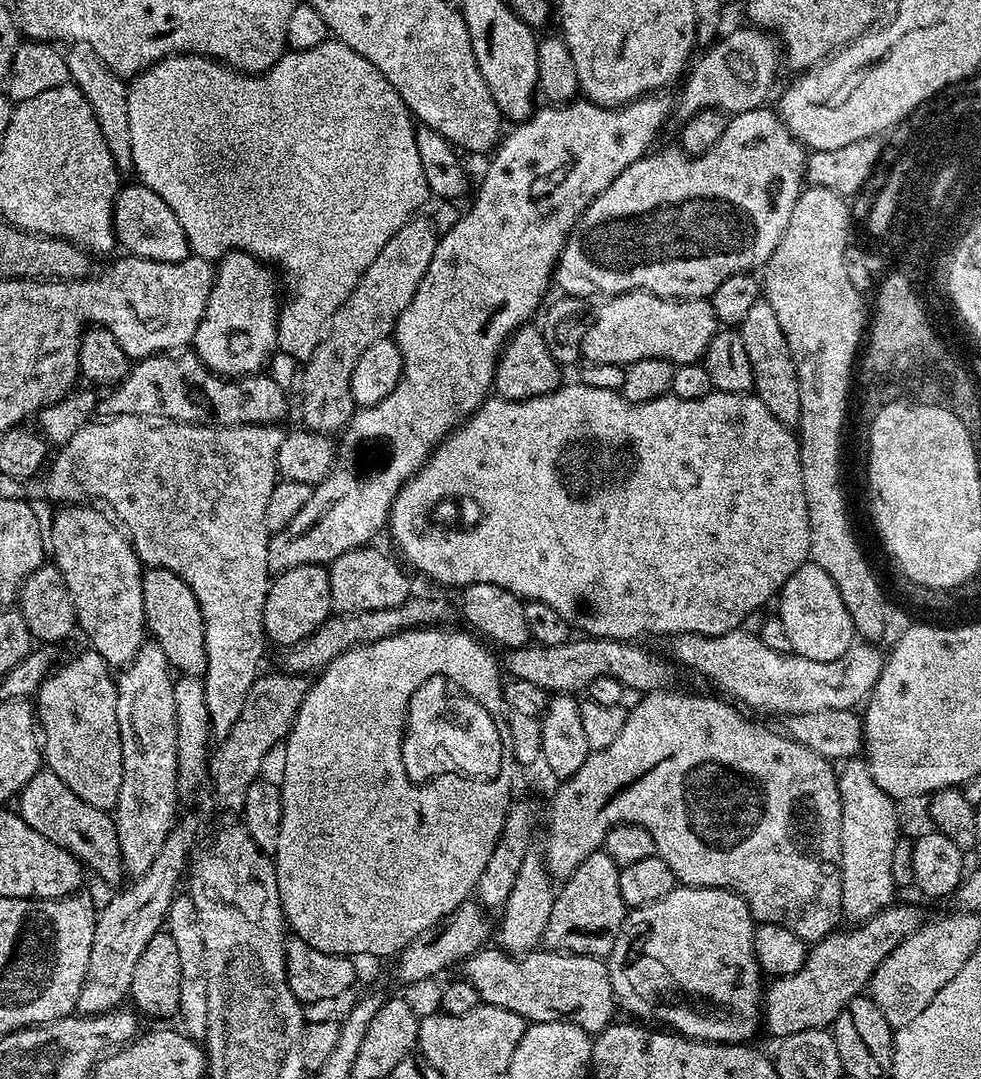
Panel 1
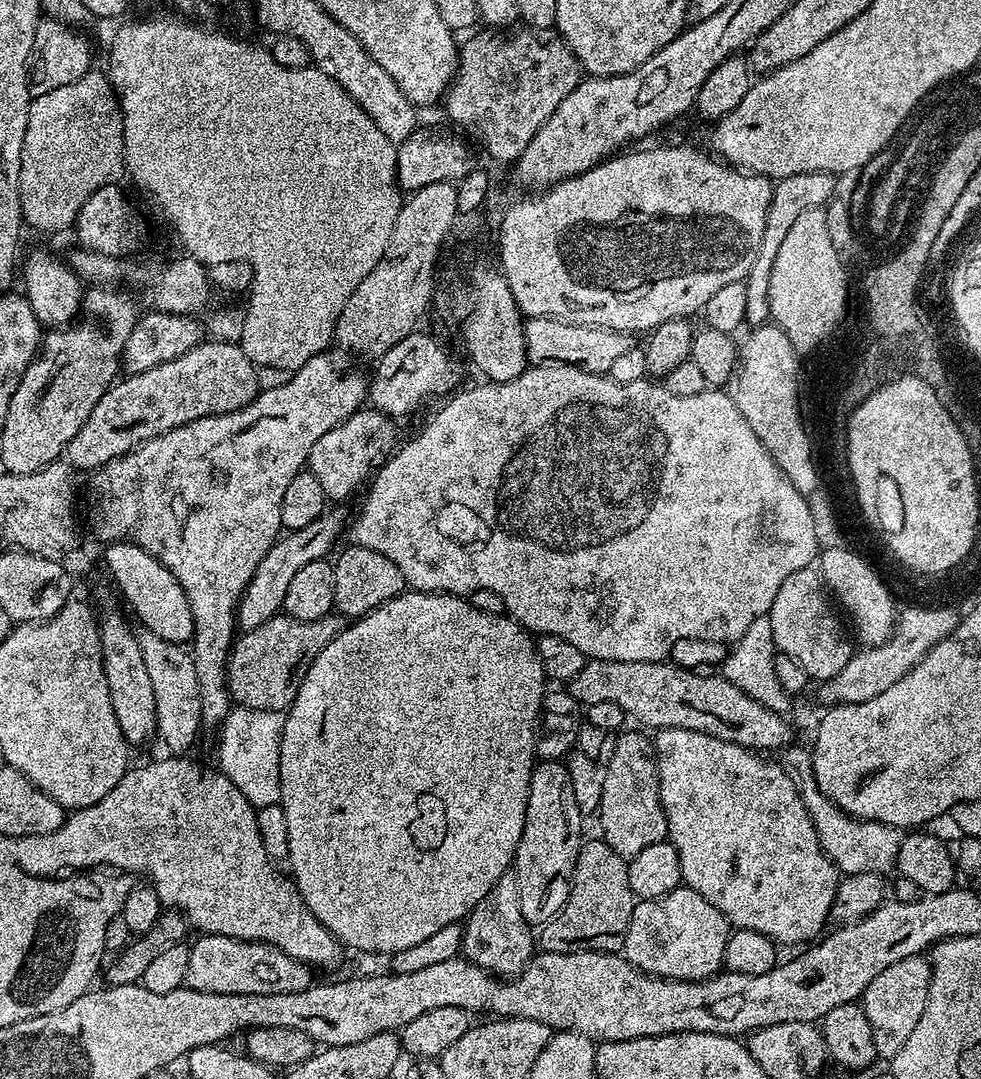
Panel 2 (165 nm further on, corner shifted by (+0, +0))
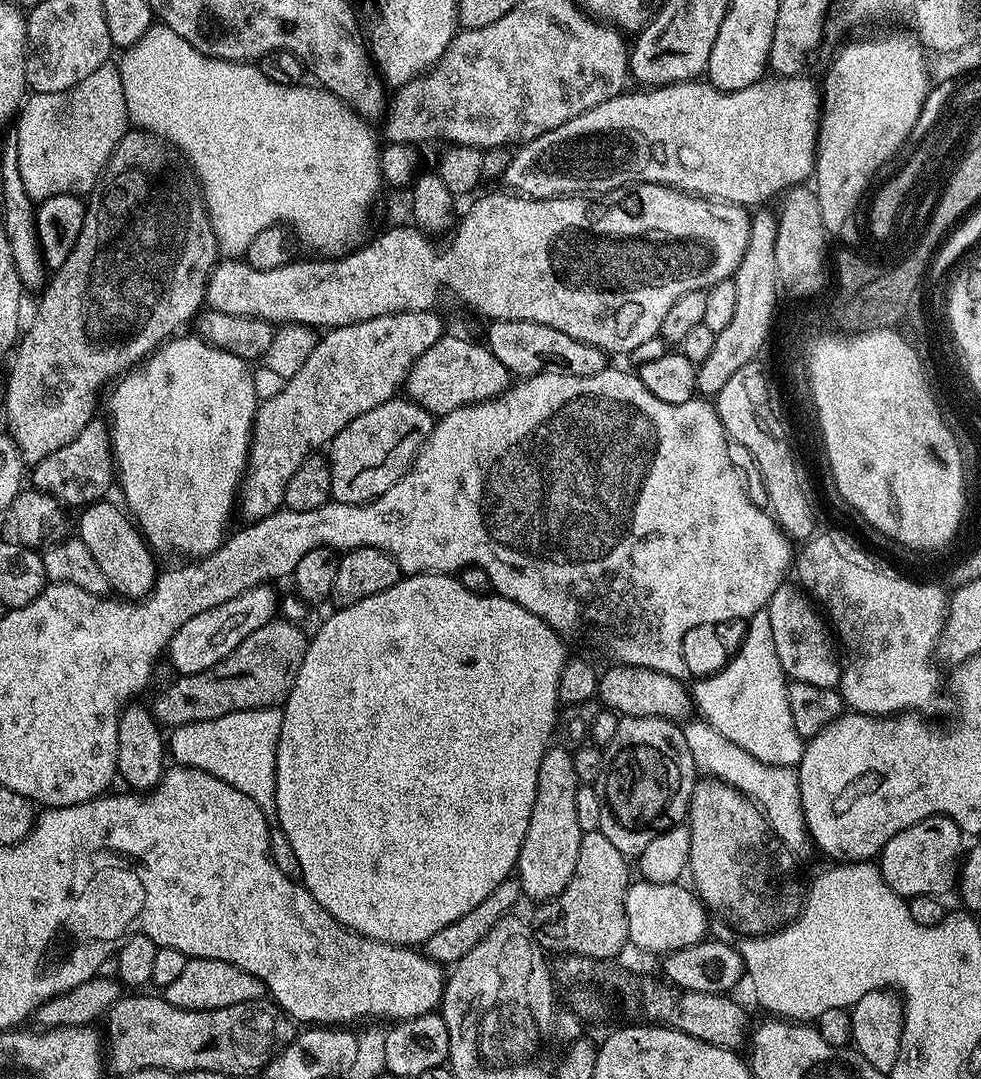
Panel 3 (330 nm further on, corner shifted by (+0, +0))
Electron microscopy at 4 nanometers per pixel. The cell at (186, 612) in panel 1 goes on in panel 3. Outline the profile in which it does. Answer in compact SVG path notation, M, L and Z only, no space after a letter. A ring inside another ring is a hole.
M101 498L81 511L84 513L80 516L78 538L84 543L86 550L94 554L94 562L98 562L102 574L106 574L109 589L117 597L135 602L156 587L157 557L138 531L137 525L126 515L125 509L115 508L110 501L111 499Z

